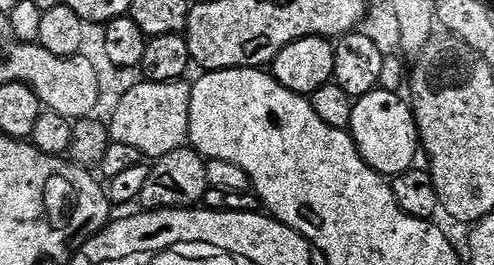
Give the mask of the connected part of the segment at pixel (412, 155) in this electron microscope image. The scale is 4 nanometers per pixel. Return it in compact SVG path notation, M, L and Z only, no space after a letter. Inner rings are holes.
M379 88L363 94L352 103L352 125L350 133L356 141L356 146L363 156L364 162L381 176L395 176L413 169L417 165L416 150L418 154L418 131L416 129L416 117L412 114L412 107L407 101L400 99L399 93Z

